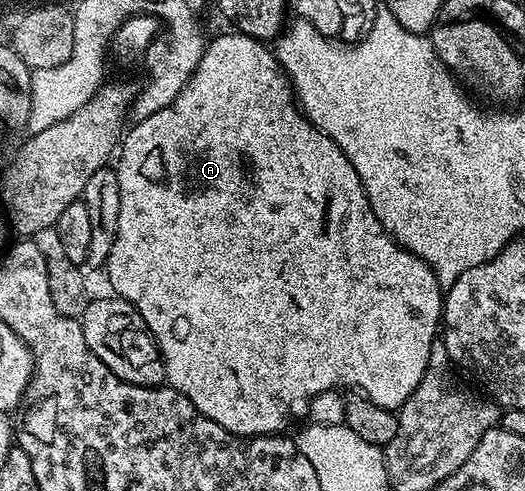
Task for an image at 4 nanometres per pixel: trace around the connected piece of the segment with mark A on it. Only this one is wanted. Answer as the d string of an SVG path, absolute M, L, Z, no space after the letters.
M239 31L231 32L224 33L221 37L214 38L213 41L211 38L205 44L204 54L198 63L198 67L192 72L191 79L184 84L180 94L172 100L171 105L162 107L162 111L158 111L146 119L136 121L133 124L133 129L131 126L123 135L122 144L118 149L118 160L114 165L118 175L118 191L120 192L118 235L114 239L114 247L110 247L110 255L108 256L106 266L108 281L112 284L111 292L115 296L122 298L122 300L131 303L138 311L138 315L142 315L142 319L146 323L146 327L152 332L152 337L156 341L158 348L160 348L160 355L164 359L164 376L167 384L182 395L186 395L186 399L190 399L190 403L194 403L194 407L199 413L206 415L211 421L221 425L228 433L233 433L239 437L266 437L283 434L287 430L284 428L295 417L307 418L308 408L316 395L322 395L322 391L330 391L331 389L359 391L378 407L393 411L399 410L400 406L406 403L406 399L410 399L414 387L418 387L418 383L422 383L422 375L430 363L432 344L438 340L438 330L442 325L442 314L444 311L444 293L441 290L438 279L434 275L432 268L421 257L406 251L384 230L382 223L376 218L374 211L370 207L370 199L366 195L364 184L358 175L358 171L354 171L354 167L350 163L350 159L346 159L342 147L338 147L338 143L334 143L334 139L326 136L322 130L316 128L304 116L294 96L294 90L291 81L288 80L288 74L281 69L275 52L265 42L257 41L255 37L248 37Z

